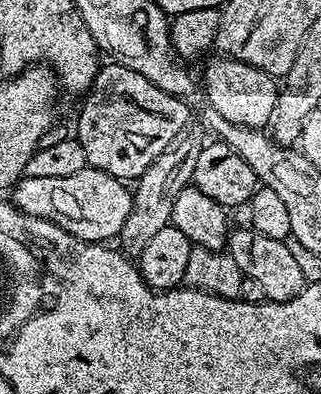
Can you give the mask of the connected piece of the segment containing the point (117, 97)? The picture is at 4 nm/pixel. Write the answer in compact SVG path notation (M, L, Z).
M104 64L96 71L96 79L88 93L83 95L84 107L76 118L76 130L74 136L82 144L86 151L88 165L96 170L106 172L110 176L121 180L135 180L170 148L170 144L189 125L188 106L189 103L183 98L175 98L162 88L150 84L146 76L138 76L138 72L130 72L130 68L119 64Z

